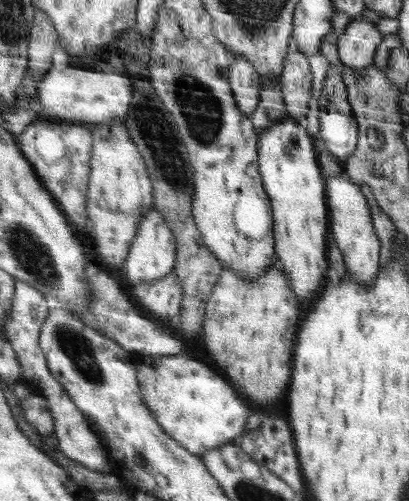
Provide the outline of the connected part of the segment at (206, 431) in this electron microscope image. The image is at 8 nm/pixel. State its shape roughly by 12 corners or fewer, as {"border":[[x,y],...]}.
{"border":[[139,357],[149,411],[193,455],[239,437],[249,401],[211,365]]}

